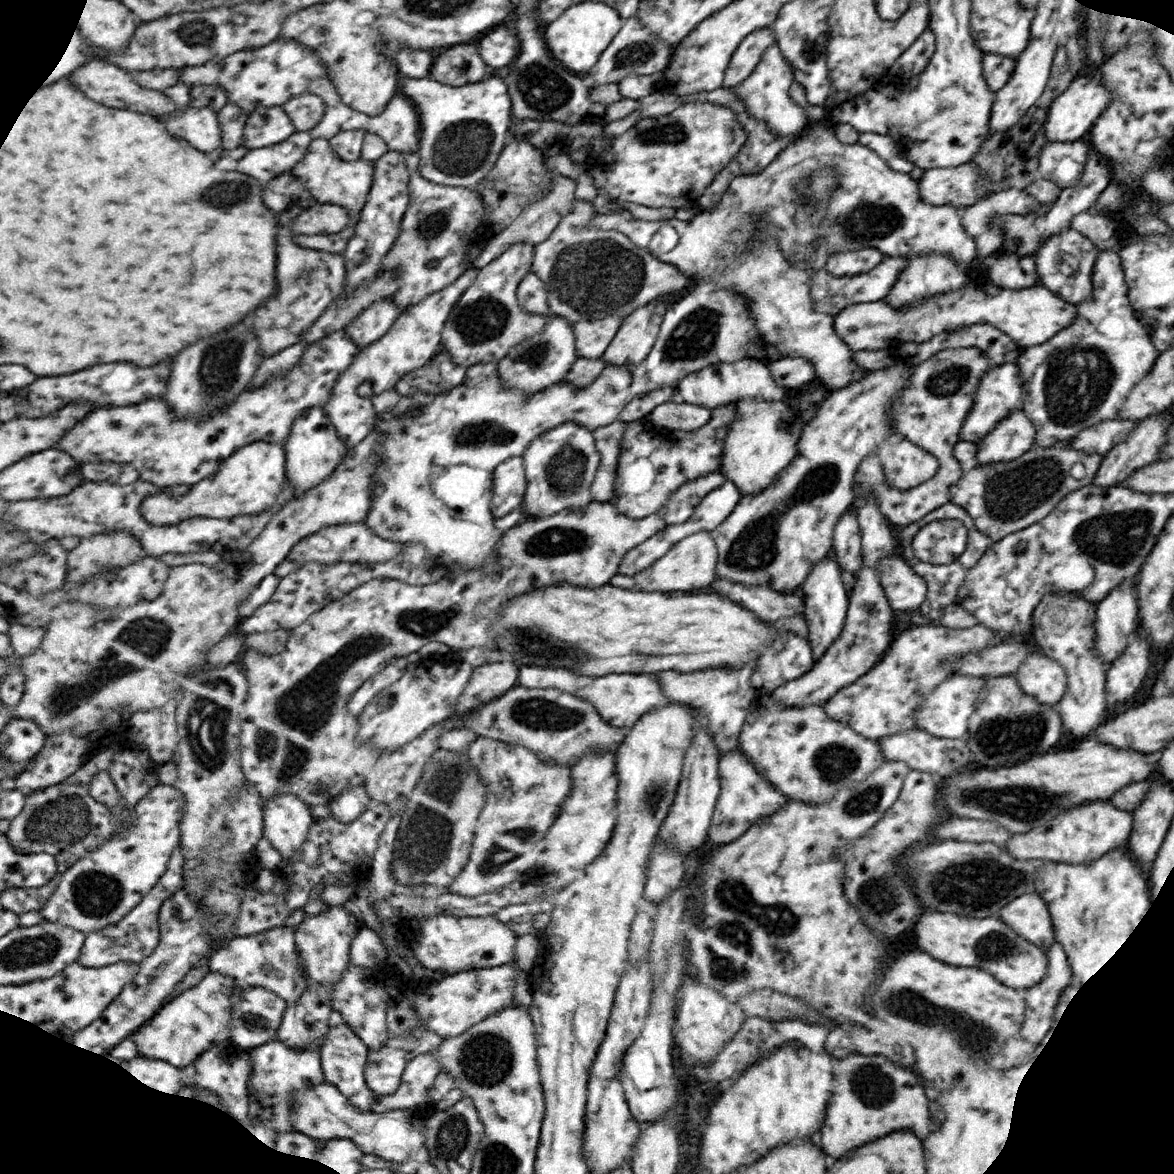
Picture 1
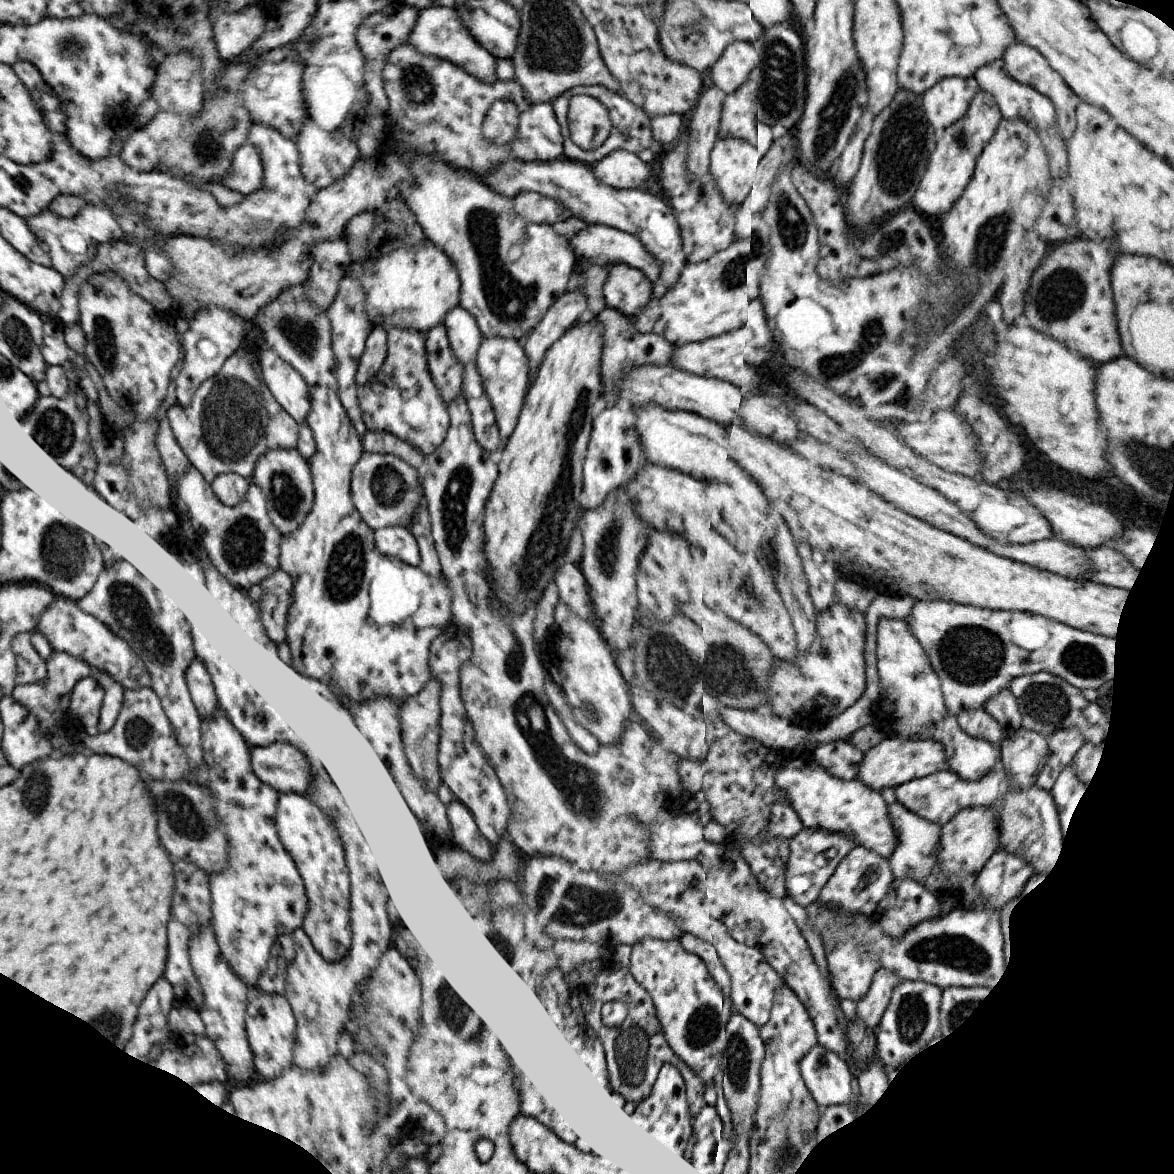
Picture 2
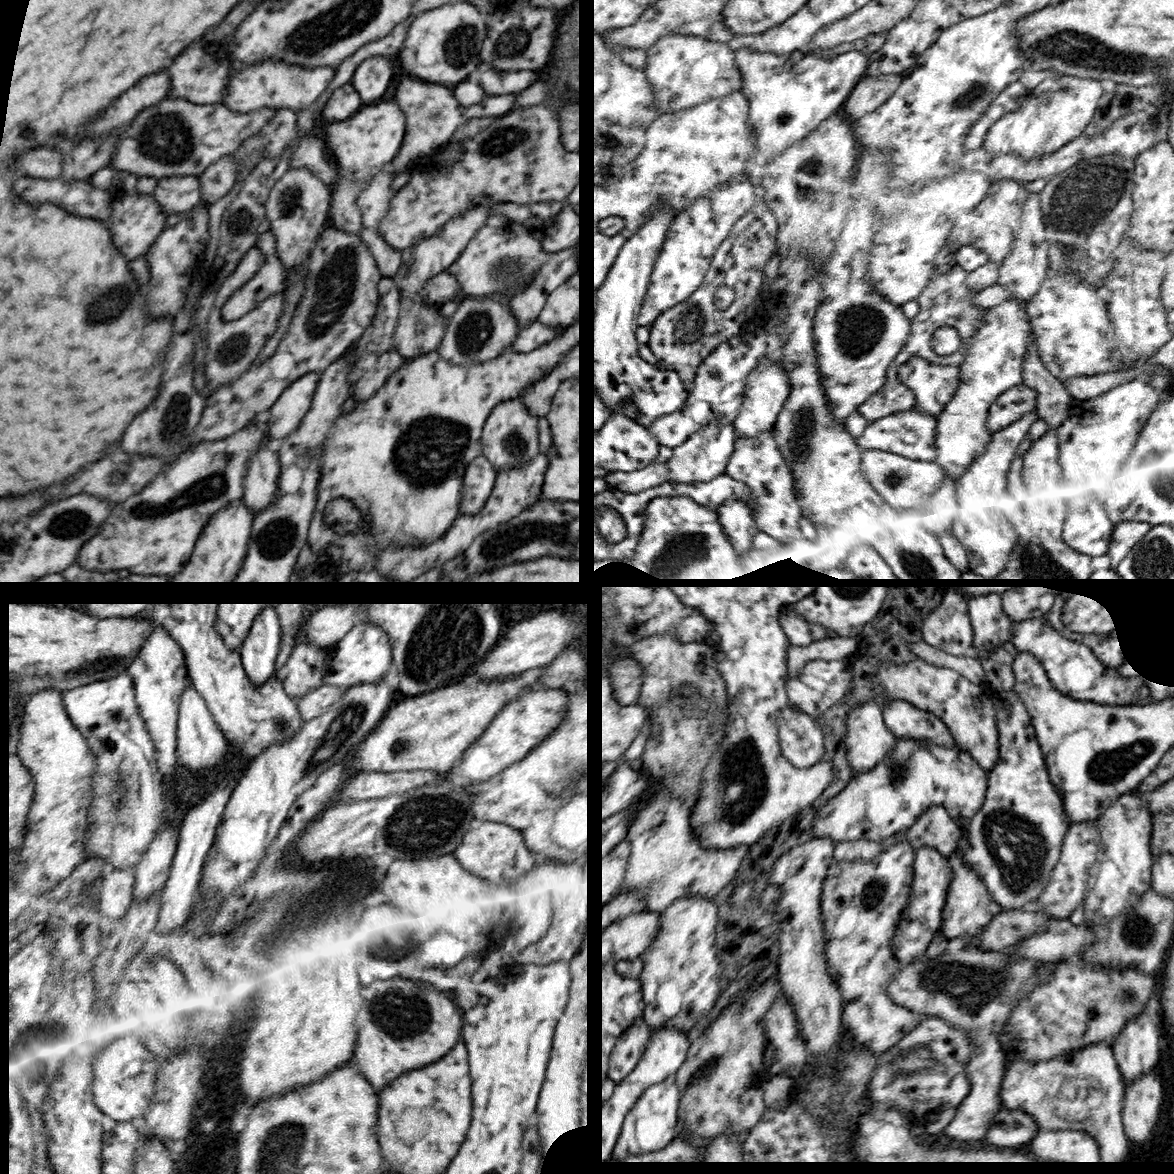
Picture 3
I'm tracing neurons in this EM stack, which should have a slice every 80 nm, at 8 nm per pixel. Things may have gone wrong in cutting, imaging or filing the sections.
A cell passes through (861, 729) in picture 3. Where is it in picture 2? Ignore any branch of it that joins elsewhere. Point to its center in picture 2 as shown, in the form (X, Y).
(272, 91)

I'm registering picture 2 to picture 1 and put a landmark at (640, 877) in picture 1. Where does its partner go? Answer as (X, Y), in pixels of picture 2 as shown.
(787, 448)

